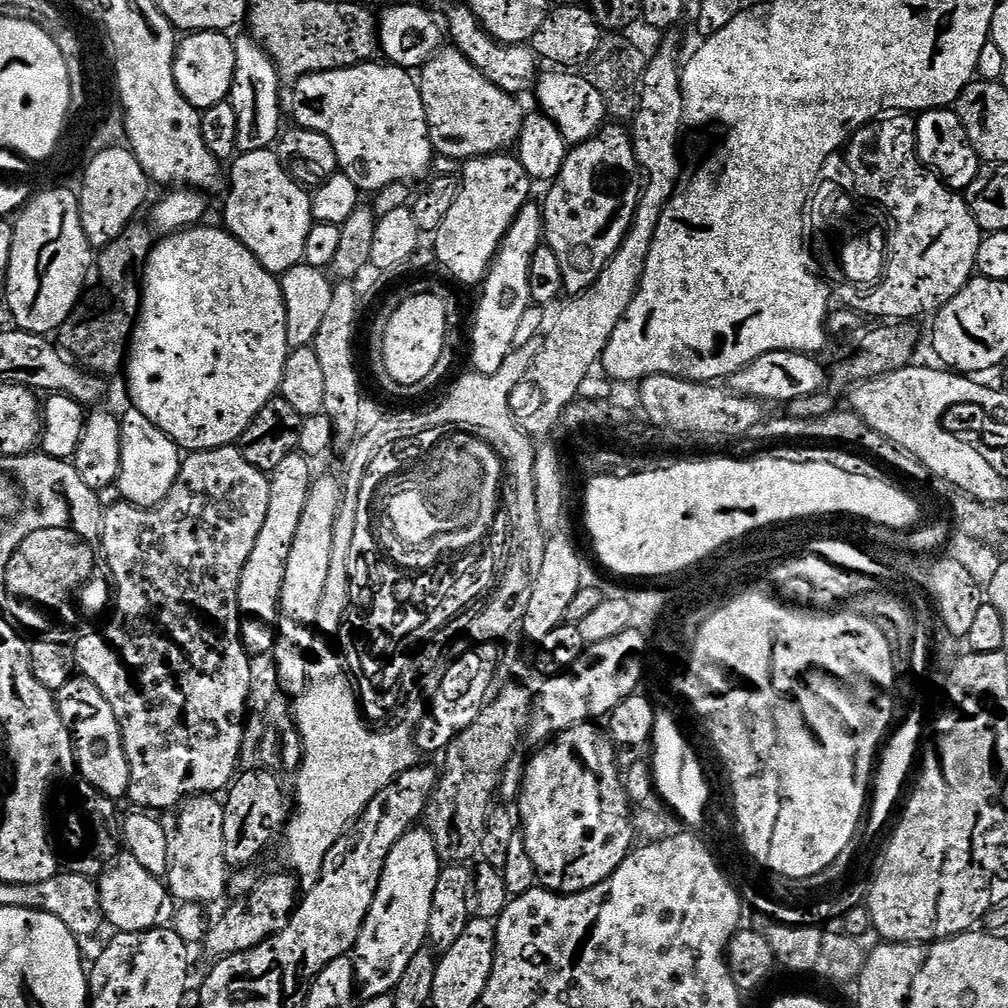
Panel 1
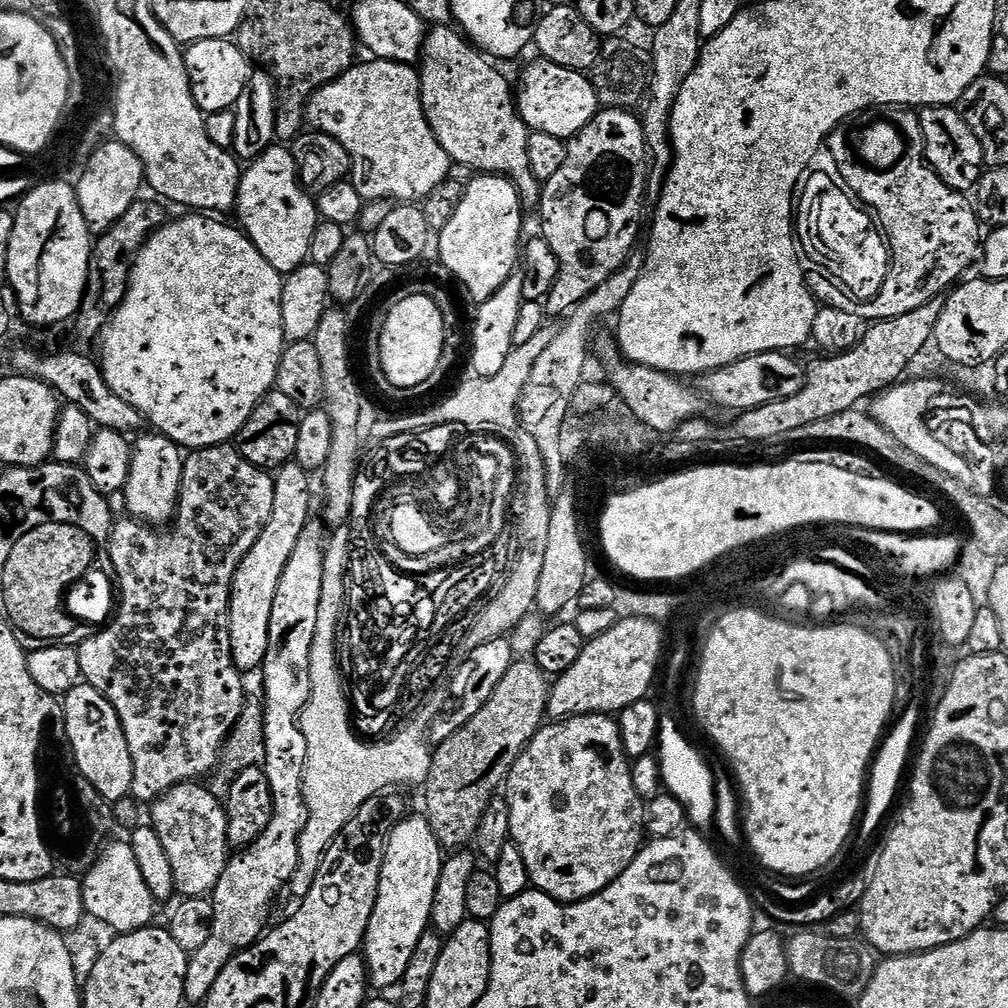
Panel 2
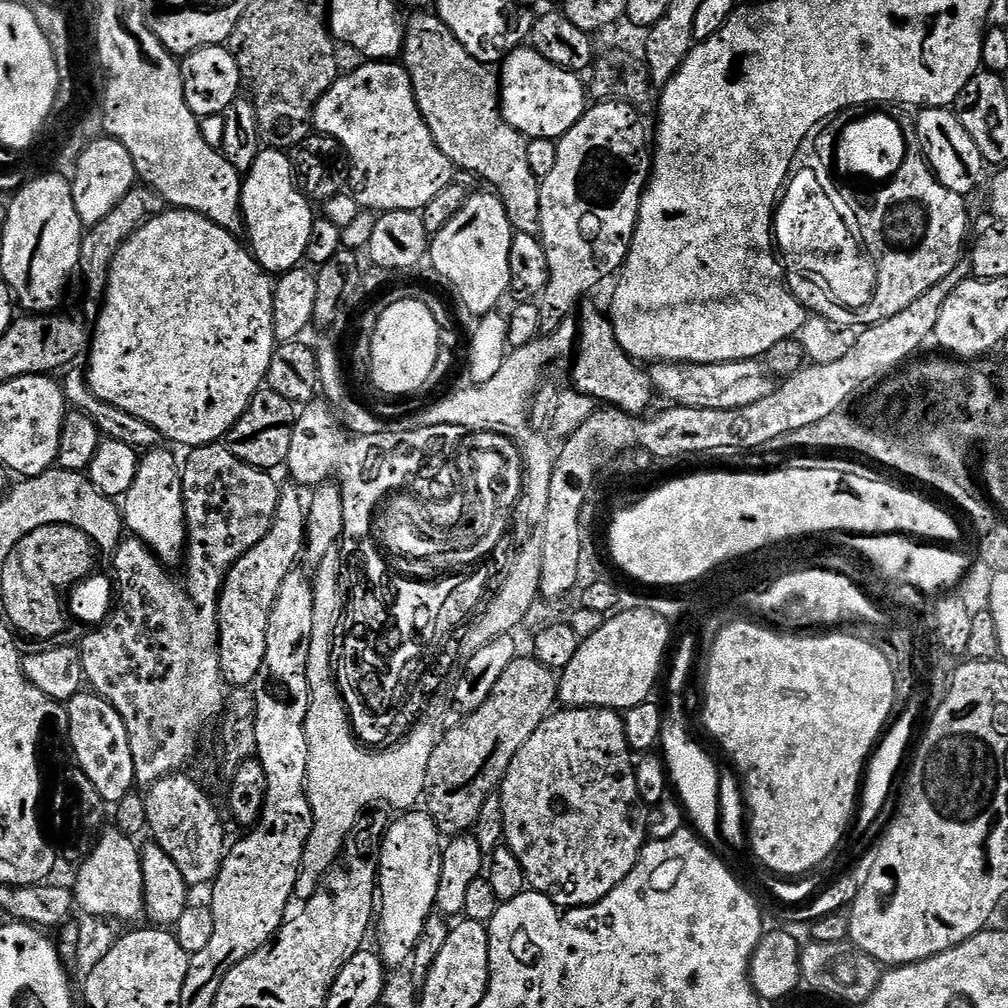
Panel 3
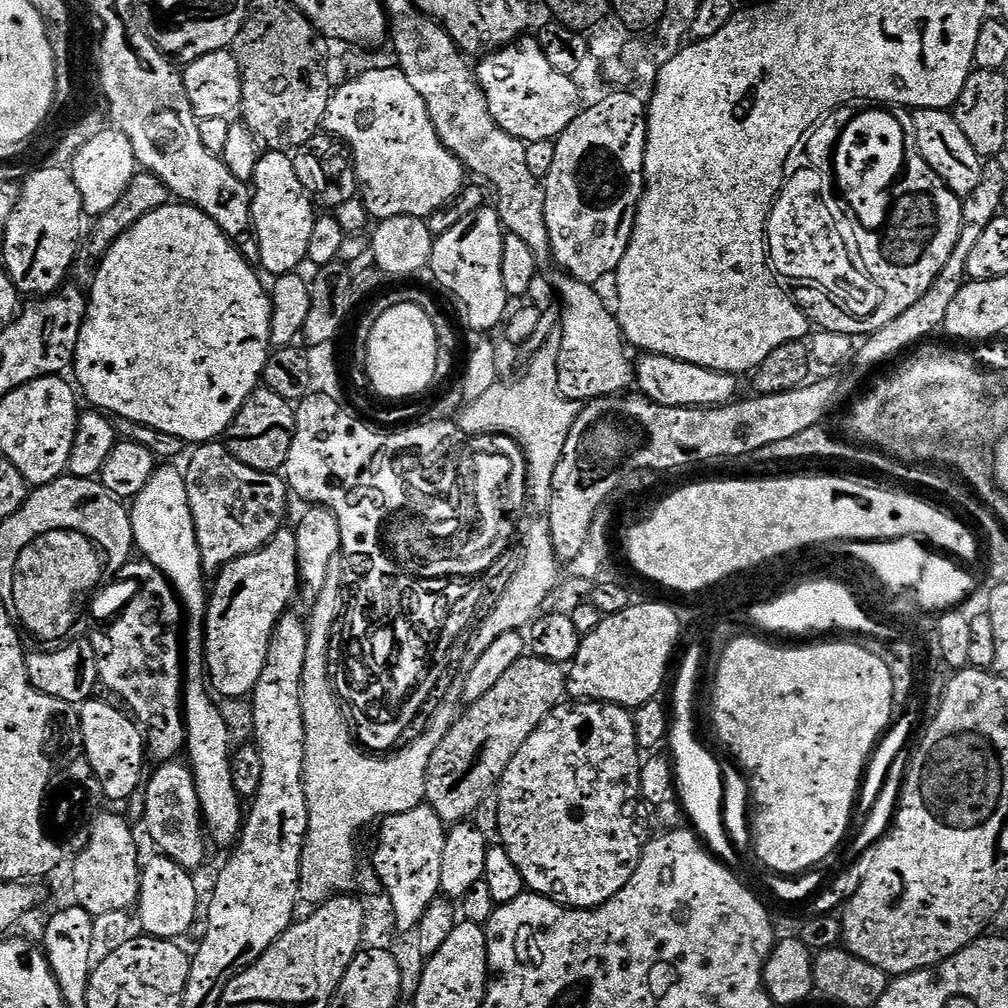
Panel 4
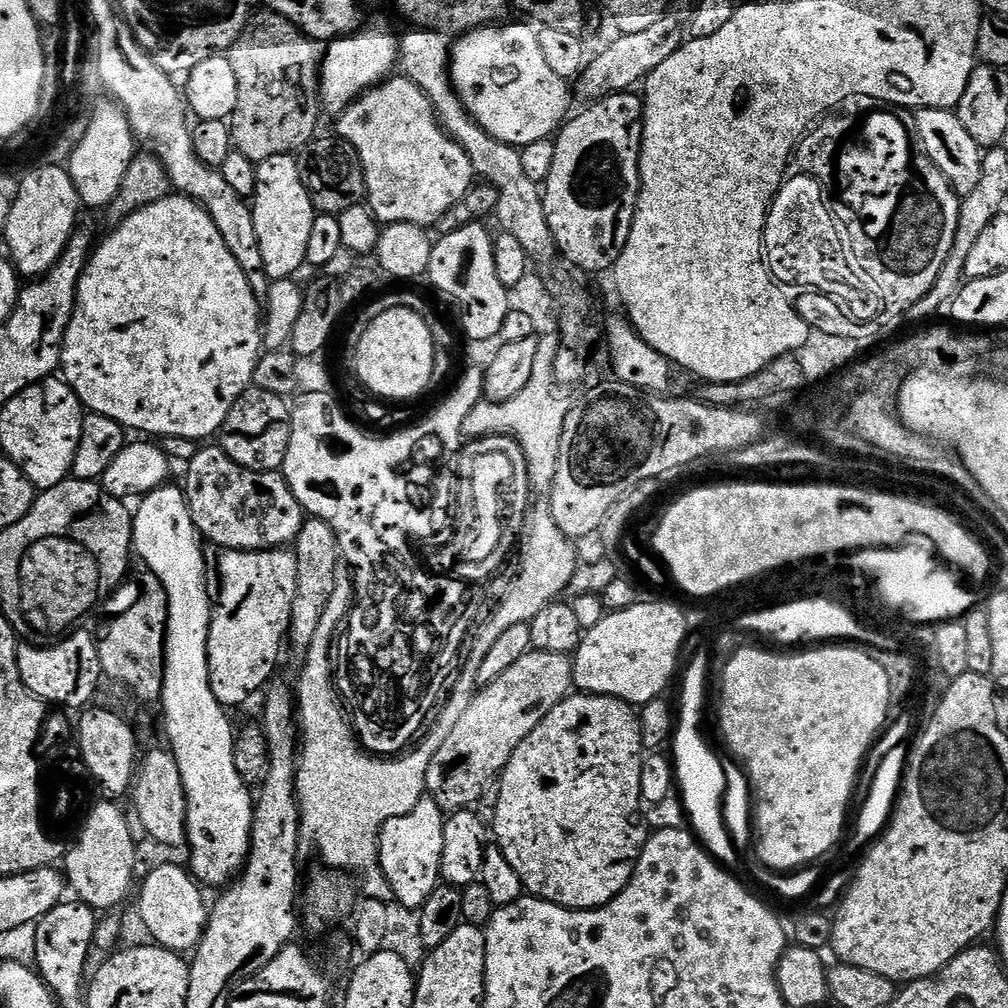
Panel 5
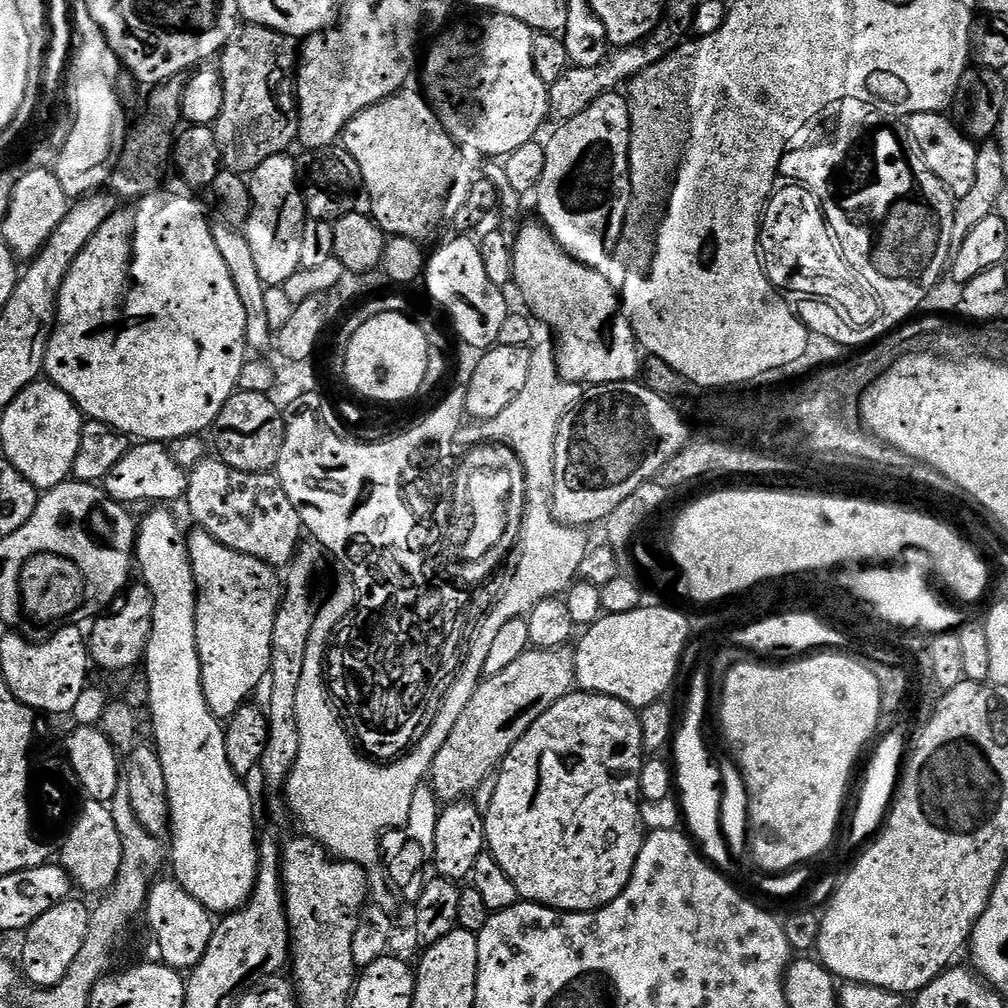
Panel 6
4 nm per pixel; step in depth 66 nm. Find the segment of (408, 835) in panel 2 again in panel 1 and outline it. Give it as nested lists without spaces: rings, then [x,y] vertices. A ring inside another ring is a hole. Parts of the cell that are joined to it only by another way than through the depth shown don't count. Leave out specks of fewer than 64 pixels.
[[[427,827],[410,829],[394,844],[394,850],[390,850],[370,914],[366,914],[366,922],[362,922],[354,949],[356,982],[365,997],[395,993],[406,966],[410,966],[410,958],[425,947],[430,926],[430,902],[434,902],[434,886],[438,886],[441,867],[440,855]]]

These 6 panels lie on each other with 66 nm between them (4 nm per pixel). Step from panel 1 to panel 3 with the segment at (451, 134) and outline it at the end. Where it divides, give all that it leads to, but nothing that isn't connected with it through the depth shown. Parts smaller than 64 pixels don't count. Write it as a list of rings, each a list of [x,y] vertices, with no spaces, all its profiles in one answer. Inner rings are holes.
[[[418,10],[411,13],[406,26],[402,63],[411,78],[415,100],[435,144],[457,168],[464,168],[488,180],[506,206],[513,229],[519,232],[541,231],[542,186],[540,178],[530,169],[528,138],[514,130],[504,118],[500,107],[499,77],[458,41],[457,36],[434,12]]]

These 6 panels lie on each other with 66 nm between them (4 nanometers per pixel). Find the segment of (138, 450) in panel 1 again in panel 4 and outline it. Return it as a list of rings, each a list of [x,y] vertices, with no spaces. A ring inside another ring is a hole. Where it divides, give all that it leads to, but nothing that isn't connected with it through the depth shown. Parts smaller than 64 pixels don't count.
[[[157,467],[150,478],[150,482],[146,482],[146,486],[142,486],[140,493],[131,501],[130,515],[132,518],[132,539],[135,551],[137,553],[140,552],[139,555],[143,559],[152,563],[168,579],[168,583],[172,585],[172,589],[176,593],[183,611],[187,615],[189,612],[194,619],[200,620],[200,624],[196,620],[190,621],[188,628],[186,624],[186,683],[182,688],[182,715],[186,729],[186,760],[191,767],[192,777],[196,780],[196,789],[198,790],[204,823],[211,839],[215,843],[217,840],[220,844],[232,846],[235,845],[244,827],[246,812],[243,807],[240,809],[242,797],[238,794],[238,790],[234,786],[234,778],[232,777],[232,753],[234,748],[230,743],[228,735],[229,721],[227,719],[224,720],[223,714],[216,709],[216,704],[212,701],[213,693],[210,691],[210,688],[210,693],[208,693],[208,688],[204,685],[204,659],[206,659],[204,634],[206,628],[201,621],[206,616],[206,584],[204,588],[206,573],[204,571],[204,563],[200,557],[198,538],[194,530],[194,518],[190,514],[188,481],[185,473],[181,469],[179,472],[176,468]]]

